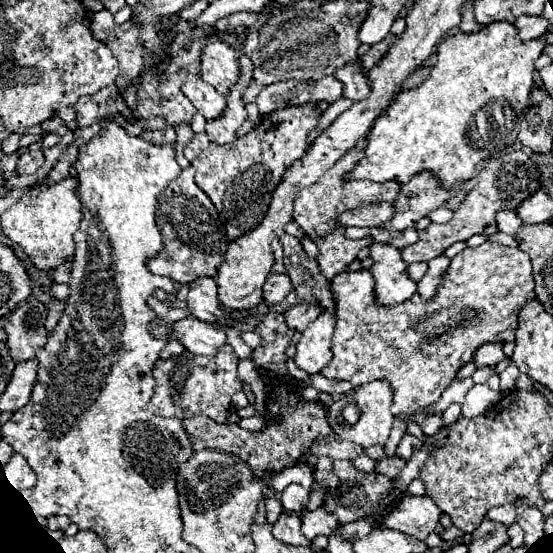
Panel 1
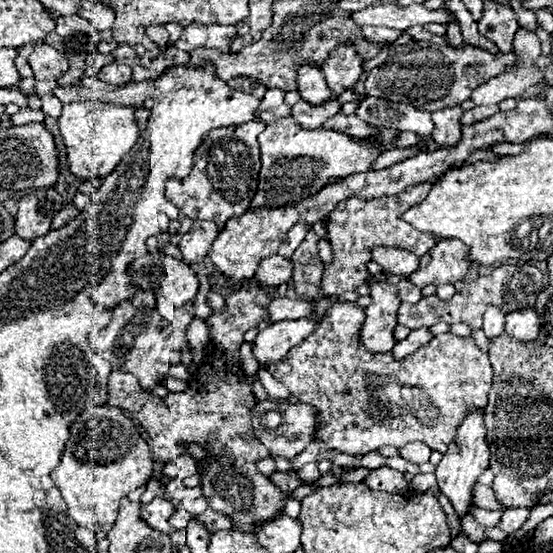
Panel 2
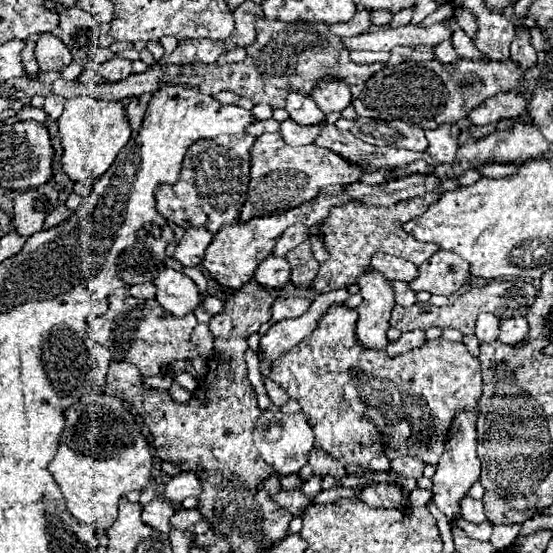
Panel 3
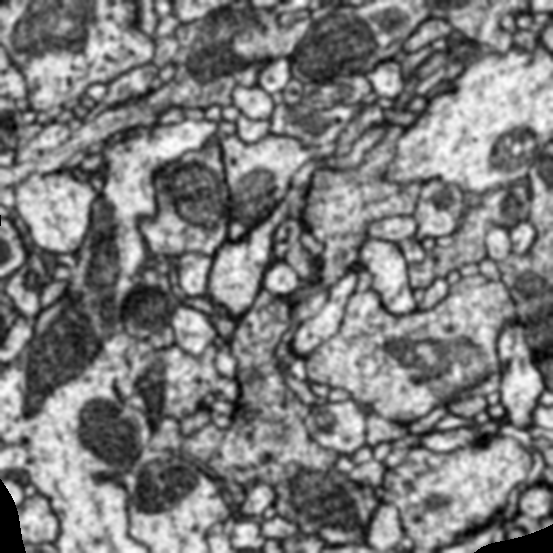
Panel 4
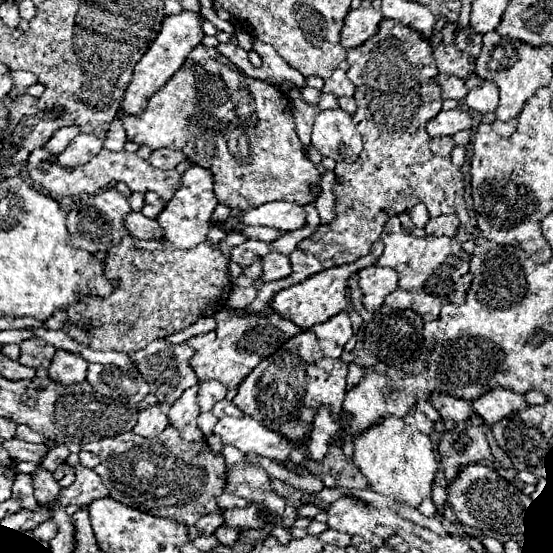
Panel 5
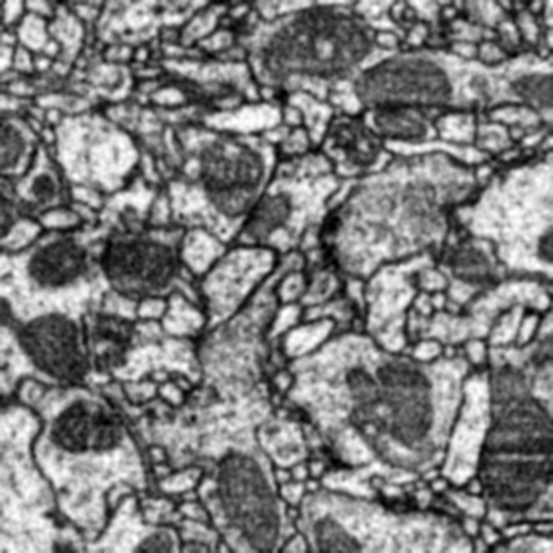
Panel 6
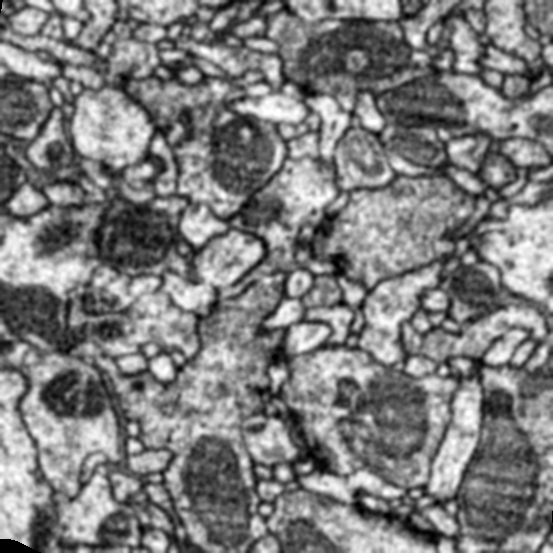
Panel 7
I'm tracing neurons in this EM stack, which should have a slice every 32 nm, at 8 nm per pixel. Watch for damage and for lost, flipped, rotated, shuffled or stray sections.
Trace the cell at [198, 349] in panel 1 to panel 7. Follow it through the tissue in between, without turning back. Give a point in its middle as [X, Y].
[197, 294]

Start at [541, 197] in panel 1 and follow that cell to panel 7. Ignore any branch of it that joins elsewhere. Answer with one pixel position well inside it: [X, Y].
[524, 353]

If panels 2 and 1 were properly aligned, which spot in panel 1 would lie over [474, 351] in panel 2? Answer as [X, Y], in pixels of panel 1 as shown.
[501, 249]

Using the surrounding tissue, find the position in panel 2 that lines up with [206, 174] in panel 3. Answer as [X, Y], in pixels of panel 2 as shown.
[218, 163]

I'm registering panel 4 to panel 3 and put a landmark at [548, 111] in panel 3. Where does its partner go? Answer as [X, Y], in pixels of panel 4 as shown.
[473, 16]

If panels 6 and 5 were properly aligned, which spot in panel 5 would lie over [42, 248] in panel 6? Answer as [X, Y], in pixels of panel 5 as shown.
[477, 380]

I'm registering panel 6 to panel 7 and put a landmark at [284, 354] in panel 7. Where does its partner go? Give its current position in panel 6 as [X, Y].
[288, 358]

